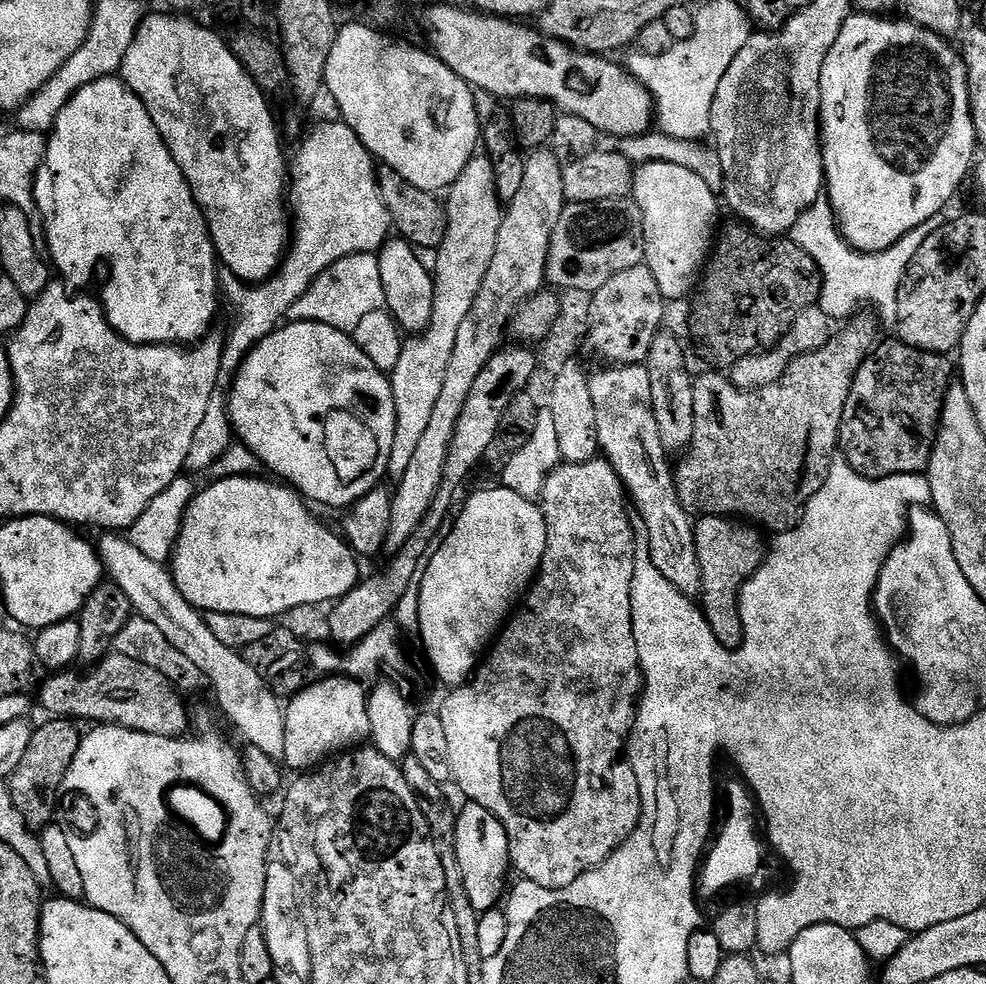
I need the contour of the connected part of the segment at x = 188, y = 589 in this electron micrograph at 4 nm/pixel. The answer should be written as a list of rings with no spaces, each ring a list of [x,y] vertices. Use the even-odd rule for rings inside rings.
[[[224,476],[209,488],[201,487],[192,497],[170,561],[172,578],[186,602],[205,614],[225,612],[280,618],[296,606],[324,606],[327,600],[338,601],[354,590],[362,579],[361,561],[356,553],[311,512],[313,509],[295,488],[284,482],[256,479],[260,478]]]

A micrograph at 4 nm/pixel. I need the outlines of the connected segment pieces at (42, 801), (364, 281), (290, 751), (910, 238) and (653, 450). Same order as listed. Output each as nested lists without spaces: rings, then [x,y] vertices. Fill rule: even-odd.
[[[48,718],[41,728],[37,727],[30,738],[30,747],[18,765],[18,770],[8,780],[8,789],[12,791],[14,806],[26,818],[29,828],[43,830],[53,823],[58,812],[60,787],[74,762],[74,754],[78,754],[78,746],[82,732],[68,718]],[[73,724],[73,725],[72,725]]]
[[[363,252],[342,258],[334,262],[334,266],[327,268],[312,283],[310,290],[306,290],[306,294],[302,294],[302,298],[298,298],[294,306],[290,306],[287,319],[292,322],[298,320],[318,322],[326,326],[334,326],[334,330],[339,332],[350,334],[358,326],[358,322],[366,318],[366,314],[374,314],[384,307],[384,287],[379,255]]]
[[[343,675],[317,680],[317,684],[309,683],[291,697],[284,710],[286,754],[283,763],[289,769],[311,770],[337,754],[361,747],[372,735],[365,685]]]
[[[821,198],[798,218],[798,222],[792,227],[790,238],[794,243],[799,244],[802,250],[806,250],[810,258],[814,258],[820,275],[824,277],[818,306],[826,310],[830,318],[838,322],[847,321],[861,310],[867,309],[864,307],[869,304],[870,307],[876,308],[875,315],[881,321],[884,319],[888,326],[892,326],[895,325],[898,314],[900,287],[904,281],[904,275],[908,273],[914,254],[918,254],[922,242],[926,242],[930,234],[940,232],[944,225],[949,223],[948,215],[947,211],[943,211],[934,218],[922,222],[922,226],[910,230],[910,234],[906,234],[886,250],[860,252],[853,248],[841,234],[831,200]]]
[[[622,364],[604,366],[601,372],[592,372],[588,377],[590,398],[594,402],[594,418],[598,430],[598,442],[603,459],[609,460],[624,484],[625,493],[640,511],[644,523],[643,535],[648,538],[650,562],[658,566],[661,574],[673,584],[683,596],[700,596],[702,590],[702,566],[698,566],[698,546],[693,517],[689,516],[678,498],[673,465],[668,465],[670,454],[662,446],[662,434],[658,434],[658,418],[654,418],[654,402],[650,394],[650,374],[644,364]]]

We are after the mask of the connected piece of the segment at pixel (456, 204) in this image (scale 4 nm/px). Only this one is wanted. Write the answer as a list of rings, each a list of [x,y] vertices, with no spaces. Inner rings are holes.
[[[484,154],[472,157],[466,170],[462,170],[447,189],[447,196],[446,234],[434,252],[434,314],[430,316],[427,332],[405,339],[402,358],[398,358],[398,366],[390,373],[396,403],[394,446],[388,463],[388,476],[392,478],[404,477],[430,423],[430,413],[442,394],[442,382],[446,382],[458,326],[462,326],[466,314],[470,314],[470,306],[474,306],[474,298],[478,298],[478,290],[482,290],[482,278],[486,278],[486,270],[490,270],[490,262],[494,262],[498,230],[506,211],[494,182],[494,166]]]

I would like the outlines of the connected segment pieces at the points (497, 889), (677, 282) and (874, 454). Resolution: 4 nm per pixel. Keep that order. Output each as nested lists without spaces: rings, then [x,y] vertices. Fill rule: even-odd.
[[[471,802],[463,805],[465,808],[456,816],[456,846],[458,866],[462,868],[467,897],[479,914],[497,907],[505,899],[504,875],[510,872],[510,842],[508,832],[490,810]]]
[[[654,162],[641,164],[634,172],[634,199],[642,210],[644,219],[644,263],[654,274],[654,282],[658,282],[658,290],[662,290],[665,301],[687,301],[698,287],[698,277],[707,265],[718,236],[716,224],[717,193],[712,191],[698,174],[685,170],[683,166],[670,166],[670,162]]]
[[[899,338],[891,339],[885,344],[884,341],[877,343],[857,370],[852,389],[846,398],[846,410],[842,414],[840,427],[838,448],[843,459],[858,474],[869,476],[872,480],[927,473],[948,387],[954,383],[954,364],[948,361],[951,359],[945,353],[923,352]]]

